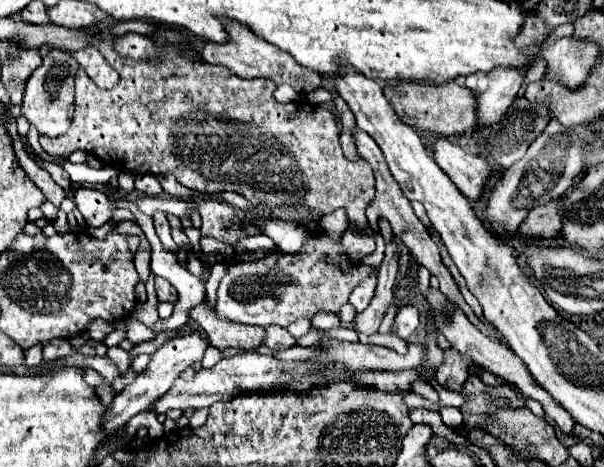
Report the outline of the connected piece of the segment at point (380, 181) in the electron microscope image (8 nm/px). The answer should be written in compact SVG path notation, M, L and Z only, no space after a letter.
M354 128L354 134L356 134L356 148L358 148L358 154L362 156L362 158L366 158L368 162L370 162L370 166L374 168L374 176L375 176L375 196L374 200L370 202L370 206L366 208L366 216L368 216L369 225L373 231L373 233L380 233L378 227L379 218L386 218L390 224L392 224L392 230L394 230L394 234L398 236L398 238L404 238L402 242L412 250L412 254L418 258L418 262L422 264L422 266L426 266L428 270L430 270L430 274L434 274L438 280L440 280L440 292L442 294L446 294L446 296L450 296L452 298L452 302L456 302L466 314L468 314L468 318L470 318L470 322L474 324L474 326L478 326L484 334L488 334L490 338L494 338L494 340L500 340L500 342L504 342L504 338L500 336L500 332L492 332L492 330L488 330L476 316L474 316L474 312L470 310L470 306L466 304L466 300L462 298L462 294L460 294L460 290L458 290L458 286L456 286L456 282L452 280L452 276L450 276L450 272L448 272L448 268L442 264L442 258L440 258L440 250L438 250L438 246L436 246L436 242L430 238L430 232L426 230L426 226L416 218L416 214L414 214L414 210L412 210L412 206L410 206L410 200L402 194L402 190L400 190L400 186L396 184L396 180L394 180L394 176L390 174L390 170L388 170L388 164L386 164L386 160L384 160L384 156L382 156L382 150L378 148L378 144L366 134L366 132L362 132L362 130L358 130L358 128Z

